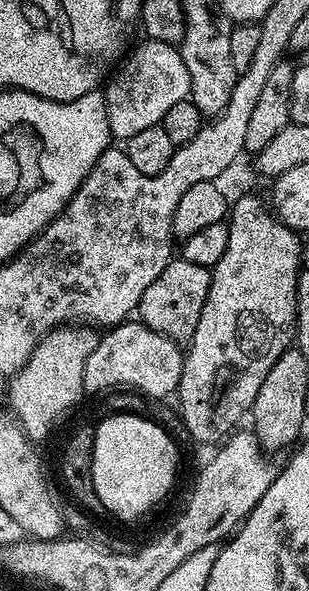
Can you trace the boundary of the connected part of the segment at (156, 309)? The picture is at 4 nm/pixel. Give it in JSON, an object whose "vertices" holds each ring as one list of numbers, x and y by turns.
{"vertices":[[182,257,172,258,161,277,145,289,137,308,138,318,149,329,161,333,174,343,187,345,195,338,197,321,201,321,201,309,209,293,211,271,201,265,193,265]]}

